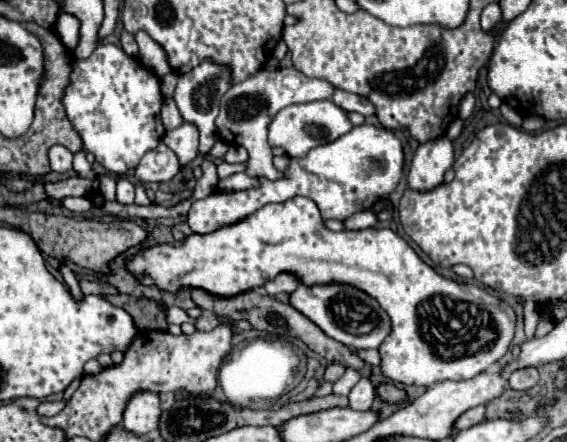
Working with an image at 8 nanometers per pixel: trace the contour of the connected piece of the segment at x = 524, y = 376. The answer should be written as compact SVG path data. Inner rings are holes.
M524 367L524 369L516 369L510 373L508 377L508 385L516 391L526 391L532 389L538 383L538 369L536 367Z

